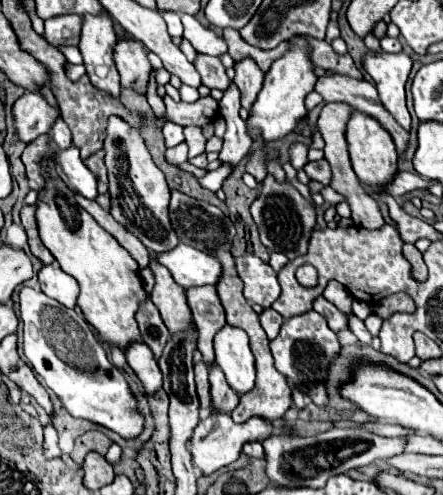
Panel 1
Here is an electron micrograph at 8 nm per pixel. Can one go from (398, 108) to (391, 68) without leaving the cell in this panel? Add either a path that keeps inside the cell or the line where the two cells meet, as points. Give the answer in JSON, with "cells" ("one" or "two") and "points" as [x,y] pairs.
{"cells":"one","points":[[390,88]]}

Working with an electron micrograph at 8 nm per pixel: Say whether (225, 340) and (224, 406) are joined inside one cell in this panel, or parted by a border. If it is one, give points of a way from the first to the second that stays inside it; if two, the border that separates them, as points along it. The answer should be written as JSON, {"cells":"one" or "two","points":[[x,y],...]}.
{"cells":"two","points":[[215,361],[221,367],[221,370],[224,372],[225,378],[227,379],[227,384],[229,384],[229,386],[240,397]]}

